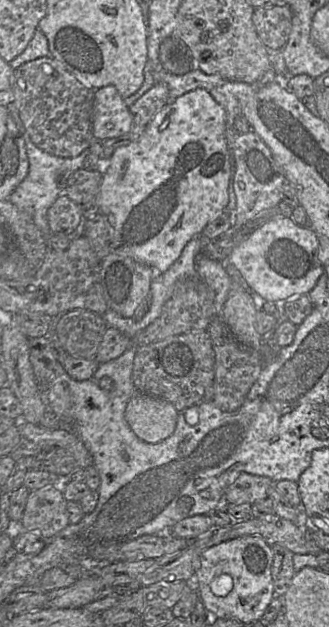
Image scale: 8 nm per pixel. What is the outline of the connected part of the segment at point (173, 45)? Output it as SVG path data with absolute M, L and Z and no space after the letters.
M175 36L167 37L159 48L160 66L174 75L183 75L194 67L189 48Z

